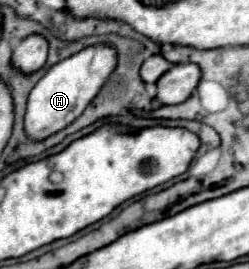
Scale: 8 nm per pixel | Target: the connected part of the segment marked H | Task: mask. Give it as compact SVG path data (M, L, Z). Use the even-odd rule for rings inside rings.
M109 44L87 46L81 52L53 64L47 74L35 84L29 94L27 114L25 114L25 132L33 140L43 140L67 124L71 124L87 104L97 96L101 86L107 82L111 72L117 68L117 50Z

